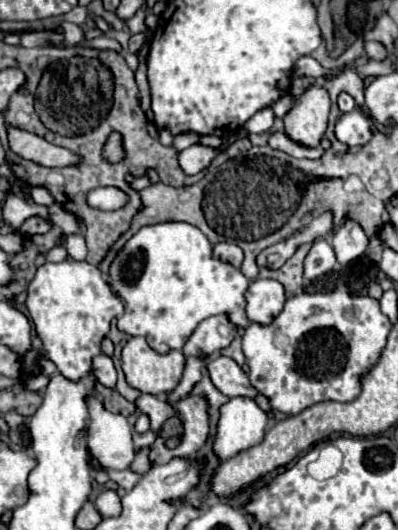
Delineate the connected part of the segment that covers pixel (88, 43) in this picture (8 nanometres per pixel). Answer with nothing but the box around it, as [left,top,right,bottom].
[83,36,122,54]

